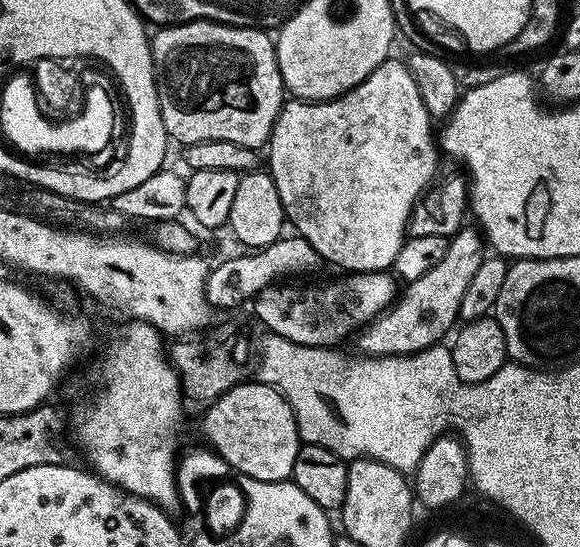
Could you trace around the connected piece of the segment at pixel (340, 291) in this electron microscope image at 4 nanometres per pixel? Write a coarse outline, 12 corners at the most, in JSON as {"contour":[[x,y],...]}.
{"contour":[[347,272],[272,284],[253,307],[270,333],[335,348],[391,309],[396,279]]}

